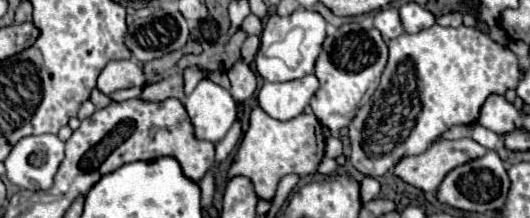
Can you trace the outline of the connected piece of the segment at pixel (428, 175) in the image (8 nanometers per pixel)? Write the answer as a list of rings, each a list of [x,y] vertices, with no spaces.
[[[461,138],[461,140],[439,140],[435,144],[431,144],[423,154],[419,156],[409,156],[409,158],[403,158],[395,168],[395,176],[399,176],[401,180],[405,180],[407,184],[419,188],[419,190],[425,190],[425,192],[437,192],[445,174],[449,174],[449,170],[457,168],[457,166],[463,166],[465,162],[471,162],[471,160],[477,160],[481,156],[485,156],[487,150],[473,142],[471,138]]]

